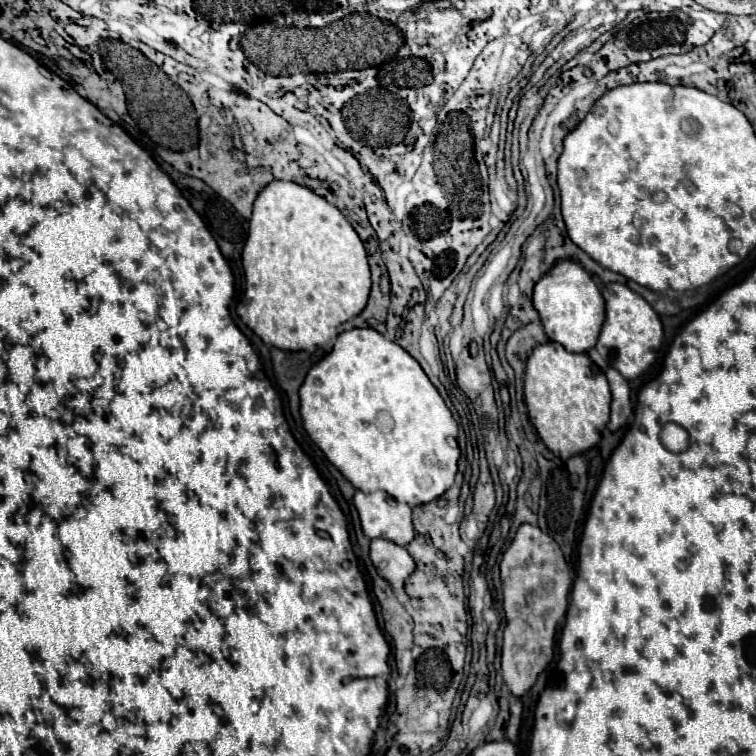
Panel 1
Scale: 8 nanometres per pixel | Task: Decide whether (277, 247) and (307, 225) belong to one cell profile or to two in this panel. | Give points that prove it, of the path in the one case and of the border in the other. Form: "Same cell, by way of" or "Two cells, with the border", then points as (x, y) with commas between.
Same cell, by way of (292, 239)

